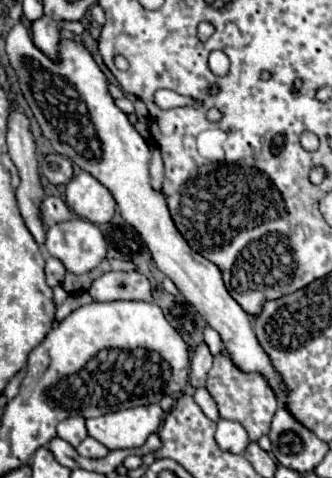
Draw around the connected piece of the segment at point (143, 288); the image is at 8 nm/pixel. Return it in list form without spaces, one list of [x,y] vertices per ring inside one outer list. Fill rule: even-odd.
[[[132,270],[132,272],[108,272],[102,274],[92,286],[90,296],[98,302],[108,300],[152,300],[152,286],[150,280]]]

